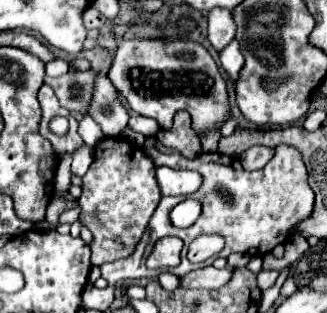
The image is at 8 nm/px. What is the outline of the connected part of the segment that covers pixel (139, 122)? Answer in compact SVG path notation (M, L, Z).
M132 116L132 118L128 120L128 124L130 124L132 130L136 130L136 132L140 132L140 134L144 134L144 136L154 136L154 134L158 132L158 124L156 124L154 120L150 120L150 118Z

